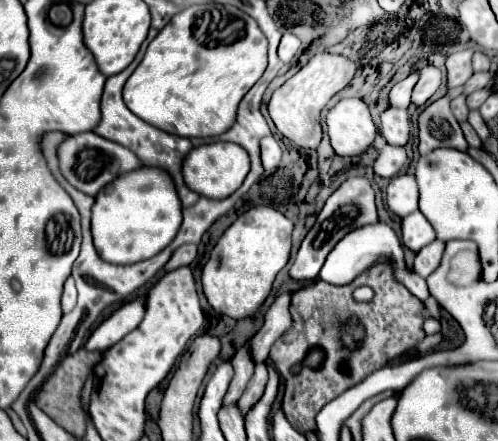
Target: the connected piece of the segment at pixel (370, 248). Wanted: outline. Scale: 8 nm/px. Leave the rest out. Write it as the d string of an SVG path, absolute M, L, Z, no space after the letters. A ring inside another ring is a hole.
M383 222L369 224L369 226L363 226L363 228L357 228L357 230L349 232L327 256L327 260L325 260L325 264L319 272L319 280L329 282L329 284L349 284L351 280L355 280L355 276L359 276L367 268L371 268L371 264L379 264L379 260L387 260L387 264L391 264L391 268L395 268L395 280L399 280L413 296L417 296L419 300L425 300L429 296L425 280L421 276L417 276L413 272L413 268L409 268L405 264L405 252L403 252L401 240Z

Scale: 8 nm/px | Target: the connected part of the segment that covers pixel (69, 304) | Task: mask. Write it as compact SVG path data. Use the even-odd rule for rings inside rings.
M69 276L67 282L65 282L63 296L61 296L61 308L63 308L63 312L71 312L73 306L75 306L75 300L77 300L77 290L75 290L75 282L73 282L73 278Z

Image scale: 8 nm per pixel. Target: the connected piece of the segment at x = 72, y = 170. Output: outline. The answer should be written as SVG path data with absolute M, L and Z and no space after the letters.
M81 132L67 136L57 148L57 158L59 158L59 170L67 178L67 182L89 196L95 196L105 184L115 180L119 174L141 166L139 158L129 148L111 142L107 138L101 138L95 132Z

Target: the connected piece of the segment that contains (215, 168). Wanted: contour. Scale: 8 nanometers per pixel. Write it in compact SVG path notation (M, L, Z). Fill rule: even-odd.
M213 142L213 144L203 144L199 148L193 148L187 154L183 162L183 176L185 176L187 186L199 192L201 196L225 198L243 184L249 168L251 168L251 162L243 146L235 142Z

